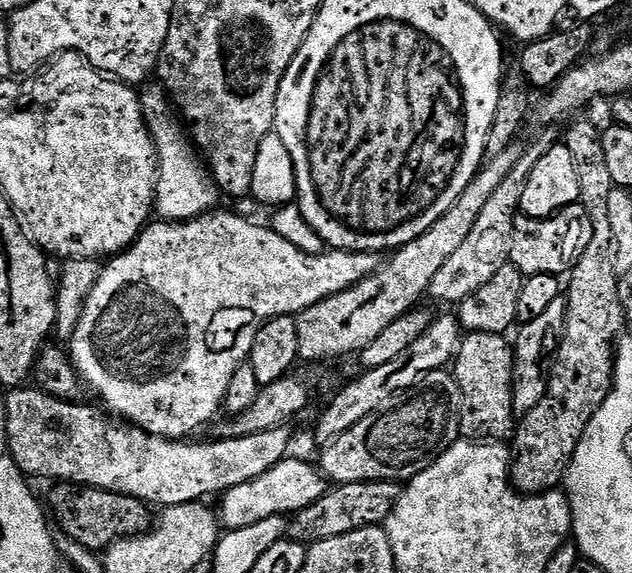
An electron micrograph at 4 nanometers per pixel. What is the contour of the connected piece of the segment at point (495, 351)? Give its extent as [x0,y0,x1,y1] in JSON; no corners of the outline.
[454,332,514,440]

